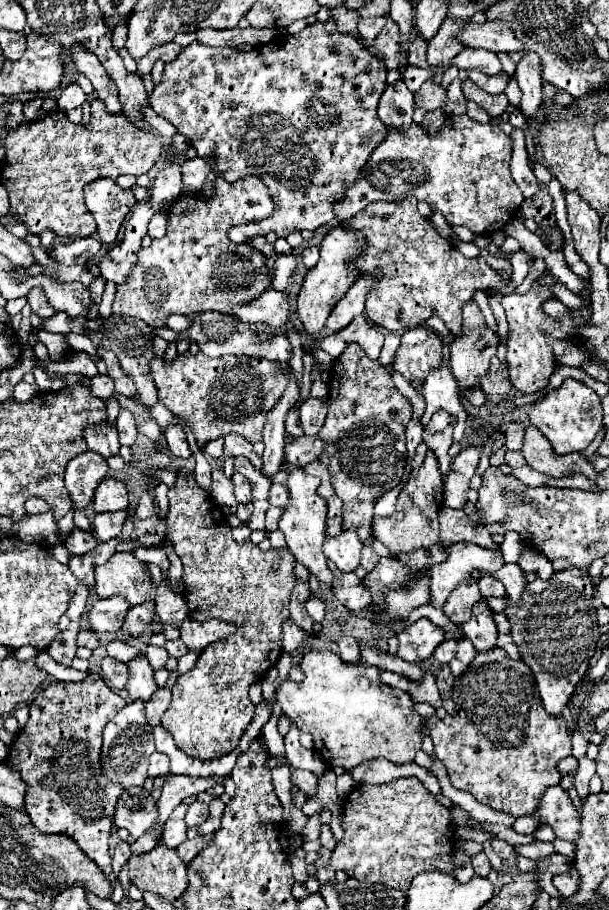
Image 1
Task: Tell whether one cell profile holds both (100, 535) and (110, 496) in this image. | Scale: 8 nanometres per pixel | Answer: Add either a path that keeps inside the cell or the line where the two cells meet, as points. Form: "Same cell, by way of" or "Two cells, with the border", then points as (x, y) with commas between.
Two cells, with the border (97, 513), (128, 510)

